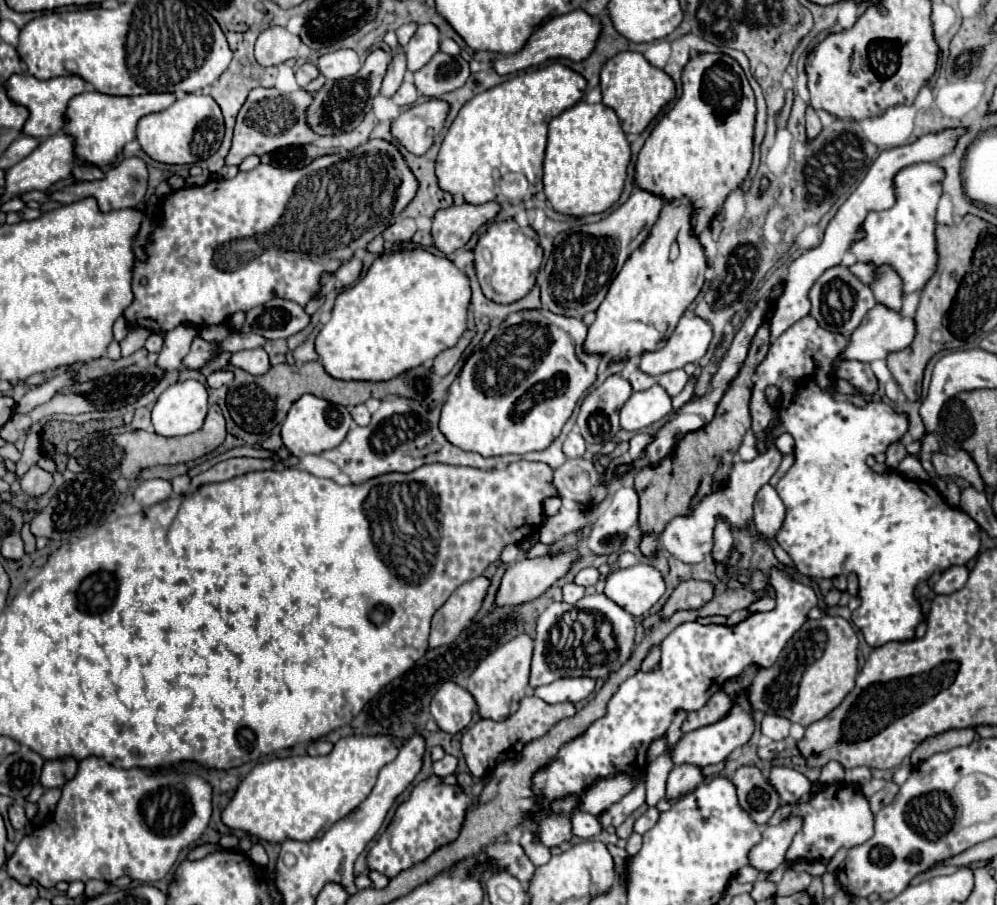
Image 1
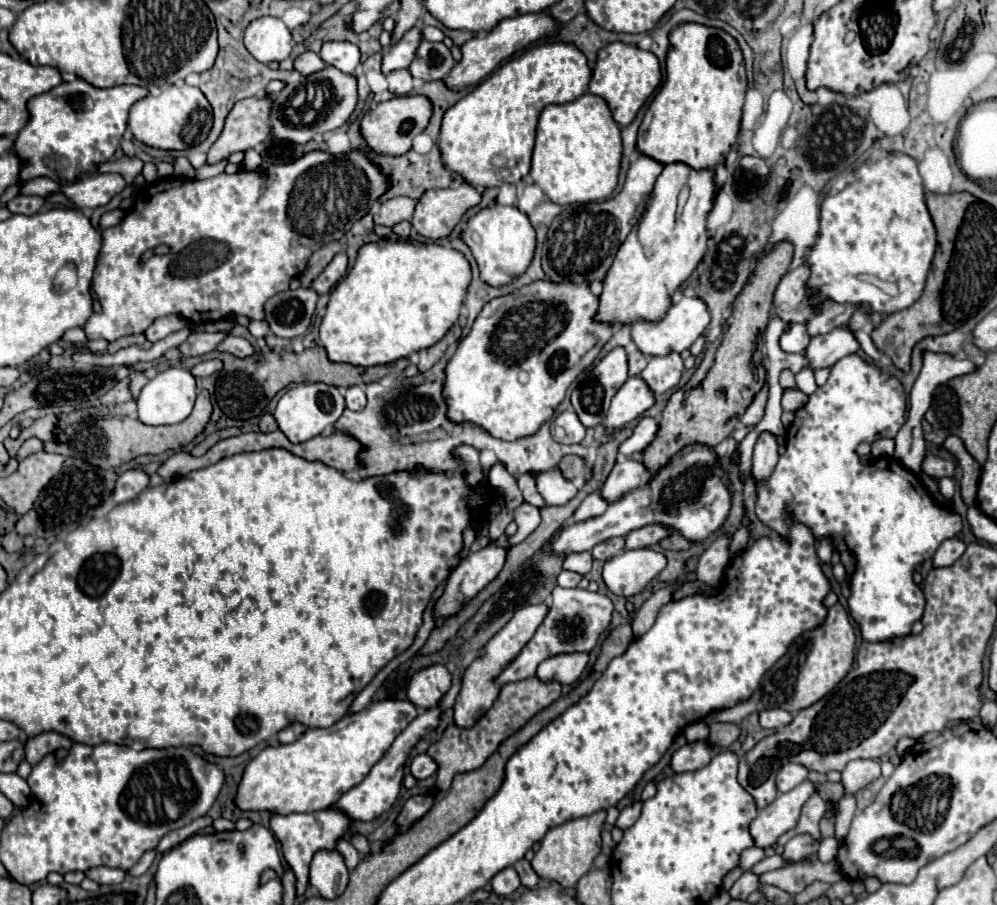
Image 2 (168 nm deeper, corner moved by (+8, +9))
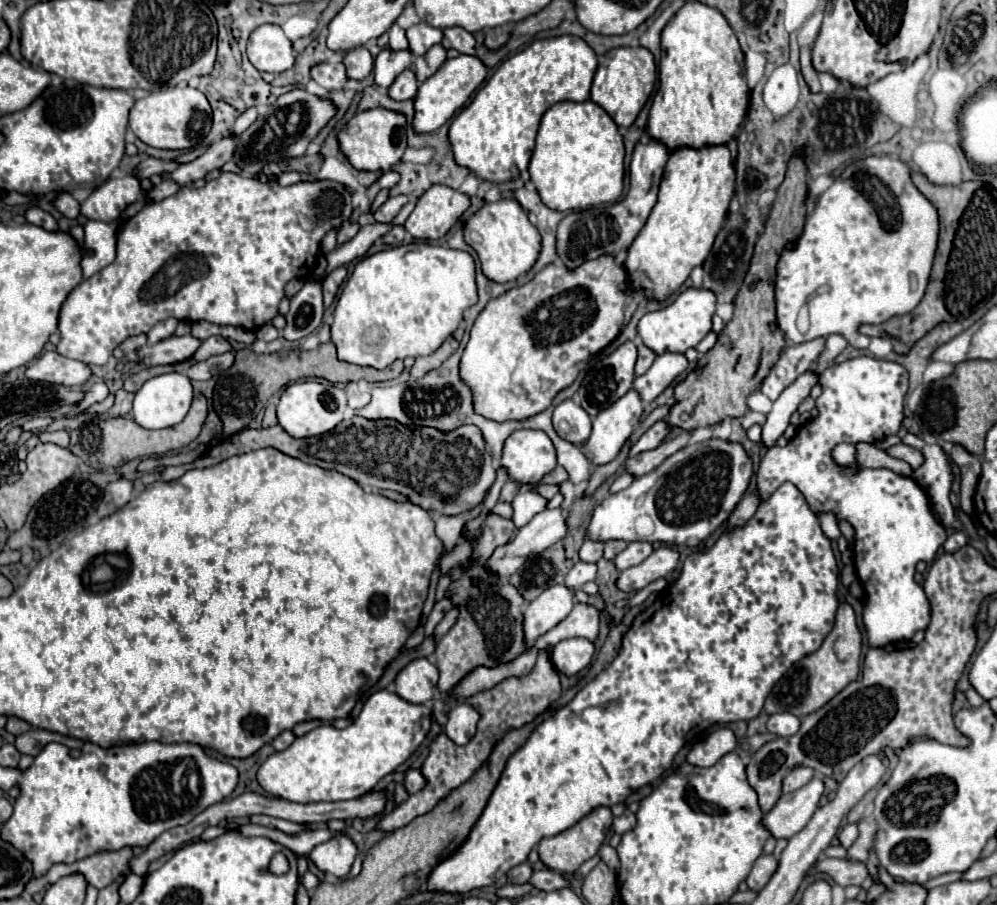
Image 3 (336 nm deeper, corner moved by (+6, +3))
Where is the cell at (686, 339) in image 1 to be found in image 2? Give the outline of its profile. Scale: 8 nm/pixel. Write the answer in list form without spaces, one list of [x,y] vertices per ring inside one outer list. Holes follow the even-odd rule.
[[[682,296],[676,304],[670,306],[666,316],[658,322],[648,322],[648,320],[638,320],[632,324],[632,340],[640,348],[640,352],[648,356],[664,356],[668,352],[682,352],[694,344],[694,340],[706,330],[710,322],[710,312],[708,306],[702,298],[688,298]]]

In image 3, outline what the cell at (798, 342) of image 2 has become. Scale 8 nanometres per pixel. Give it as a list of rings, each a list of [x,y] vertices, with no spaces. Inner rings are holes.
[[[870,156],[864,158],[860,162],[854,162],[850,166],[844,168],[844,172],[834,180],[834,184],[820,196],[814,212],[806,218],[806,226],[802,236],[796,242],[796,248],[792,250],[784,250],[782,258],[778,262],[778,274],[776,274],[776,312],[778,312],[778,326],[784,334],[784,338],[792,344],[802,344],[806,340],[812,340],[816,336],[830,336],[830,334],[842,334],[852,348],[864,350],[868,348],[868,338],[862,338],[862,334],[858,332],[858,328],[862,324],[882,324],[886,320],[890,320],[892,316],[902,316],[912,312],[918,302],[922,300],[926,286],[928,286],[928,278],[930,278],[930,270],[932,270],[932,260],[936,254],[936,242],[938,242],[938,214],[936,208],[930,204],[928,198],[924,198],[918,188],[914,186],[912,178],[910,178],[910,168],[892,156]],[[806,312],[808,316],[808,330],[800,332],[798,330],[798,318],[800,314]]]

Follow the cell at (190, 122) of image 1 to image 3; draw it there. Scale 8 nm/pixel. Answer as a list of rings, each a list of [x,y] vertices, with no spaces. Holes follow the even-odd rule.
[[[176,86],[168,92],[154,92],[148,98],[136,100],[130,110],[132,132],[152,148],[166,150],[190,150],[200,144],[200,140],[210,132],[212,108],[206,96],[190,86]]]

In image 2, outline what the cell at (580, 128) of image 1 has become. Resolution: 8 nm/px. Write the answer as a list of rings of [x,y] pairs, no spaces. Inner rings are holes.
[[[584,94],[566,104],[550,104],[542,110],[532,154],[532,180],[554,204],[586,204],[606,200],[616,184],[622,158],[620,128],[608,104],[594,94]]]

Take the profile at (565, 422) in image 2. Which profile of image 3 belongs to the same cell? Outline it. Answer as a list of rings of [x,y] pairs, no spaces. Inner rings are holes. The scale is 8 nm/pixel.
[[[564,400],[554,408],[552,426],[556,434],[572,444],[582,444],[590,436],[592,418],[574,400]]]

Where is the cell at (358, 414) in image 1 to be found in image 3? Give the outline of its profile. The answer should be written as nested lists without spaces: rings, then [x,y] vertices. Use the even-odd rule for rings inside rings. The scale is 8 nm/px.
[[[350,382],[344,390],[346,390],[346,396],[348,396],[348,406],[354,408],[354,410],[364,408],[370,402],[370,394],[368,392],[362,392],[354,382]]]

